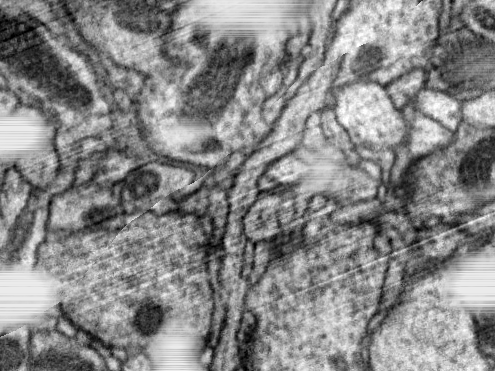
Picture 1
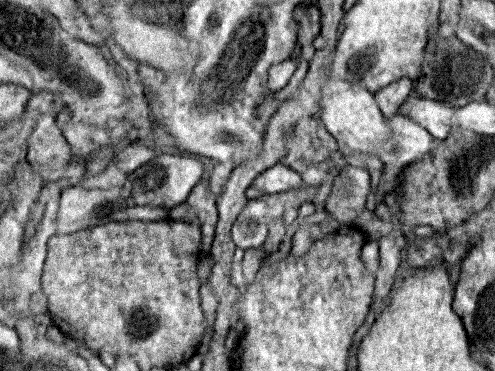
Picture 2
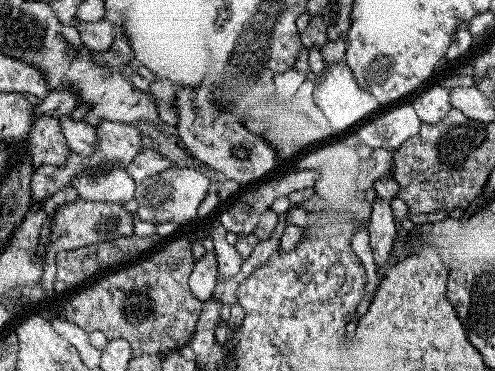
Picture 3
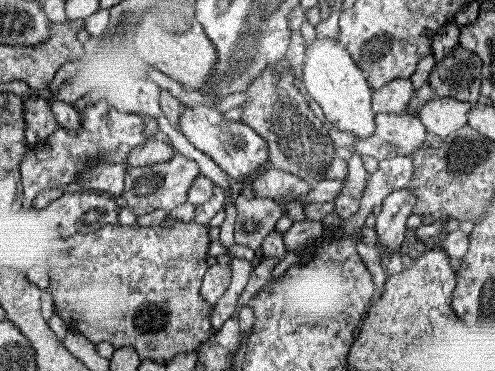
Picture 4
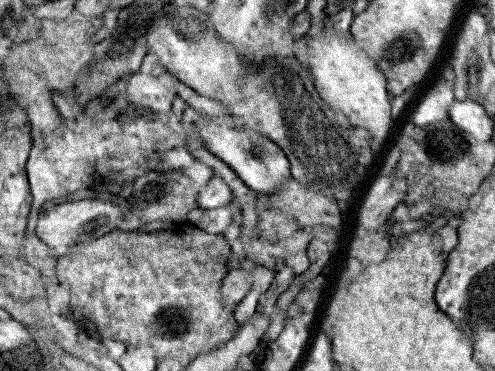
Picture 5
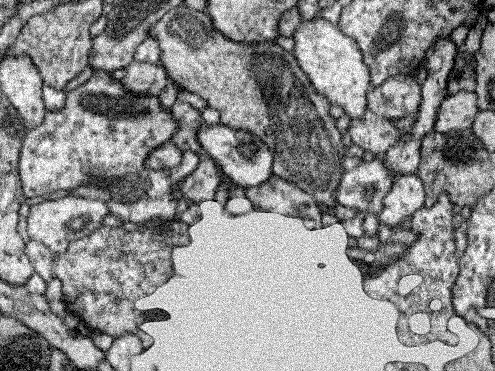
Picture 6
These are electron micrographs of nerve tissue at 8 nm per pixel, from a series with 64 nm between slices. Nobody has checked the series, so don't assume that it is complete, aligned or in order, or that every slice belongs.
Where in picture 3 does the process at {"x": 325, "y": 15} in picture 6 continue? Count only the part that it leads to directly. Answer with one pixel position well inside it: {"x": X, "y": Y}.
{"x": 335, "y": 51}

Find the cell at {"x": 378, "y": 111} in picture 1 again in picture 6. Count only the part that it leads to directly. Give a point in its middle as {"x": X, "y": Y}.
{"x": 333, "y": 61}

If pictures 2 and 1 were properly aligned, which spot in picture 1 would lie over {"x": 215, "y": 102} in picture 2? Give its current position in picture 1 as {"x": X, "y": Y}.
{"x": 204, "y": 110}

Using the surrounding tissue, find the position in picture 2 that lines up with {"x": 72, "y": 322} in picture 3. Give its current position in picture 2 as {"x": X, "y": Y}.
{"x": 82, "y": 338}

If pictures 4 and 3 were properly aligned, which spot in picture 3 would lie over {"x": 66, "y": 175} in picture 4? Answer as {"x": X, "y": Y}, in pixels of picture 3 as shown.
{"x": 72, "y": 185}

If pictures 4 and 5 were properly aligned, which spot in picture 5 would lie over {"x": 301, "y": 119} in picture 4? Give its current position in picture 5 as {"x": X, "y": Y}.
{"x": 316, "y": 125}

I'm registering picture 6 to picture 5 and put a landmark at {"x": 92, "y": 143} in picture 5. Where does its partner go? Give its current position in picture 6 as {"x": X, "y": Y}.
{"x": 82, "y": 139}

